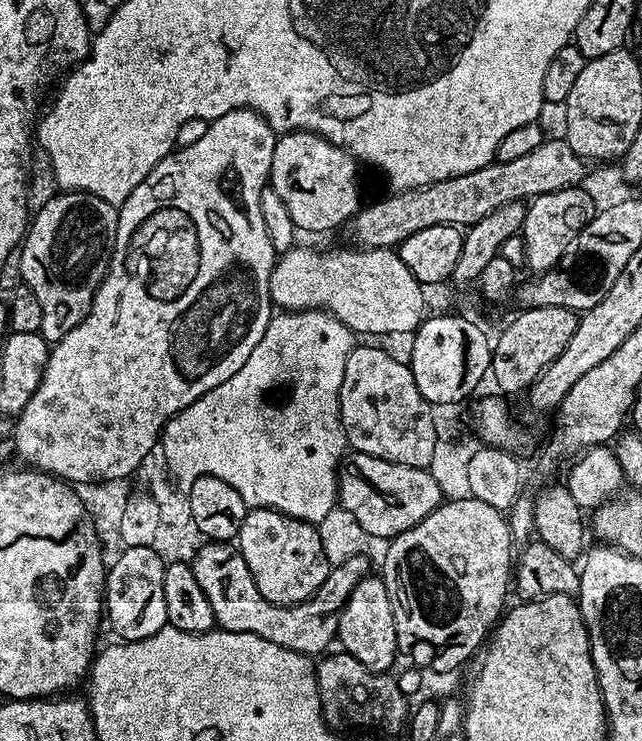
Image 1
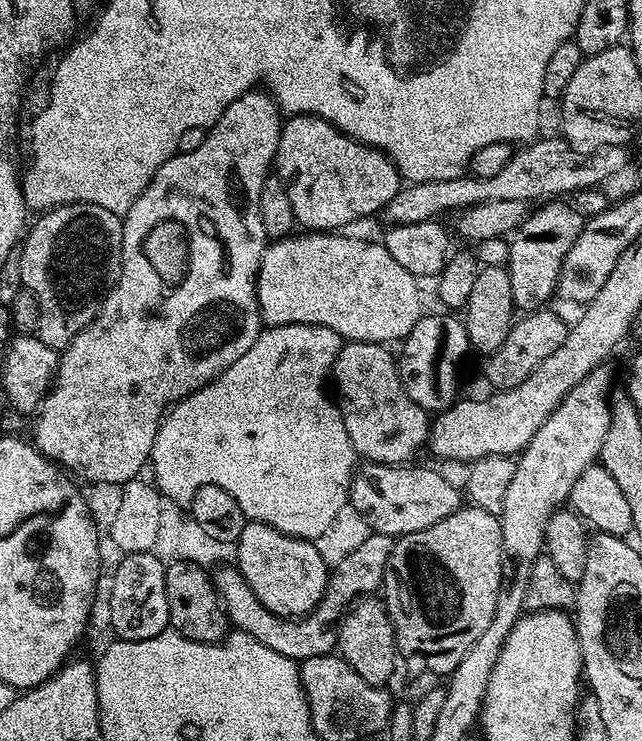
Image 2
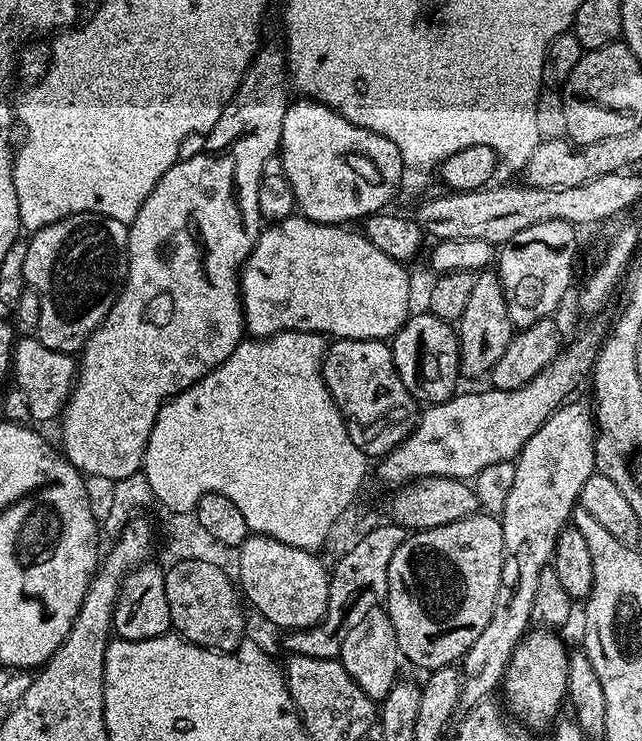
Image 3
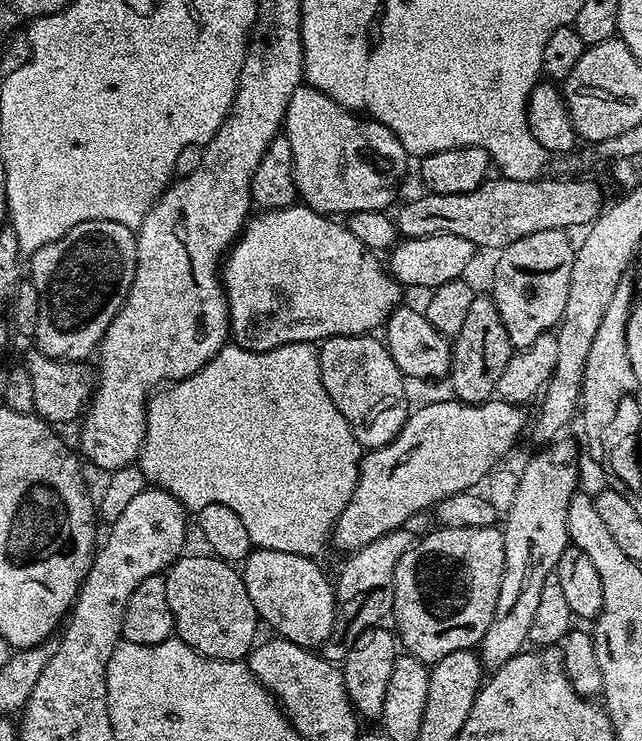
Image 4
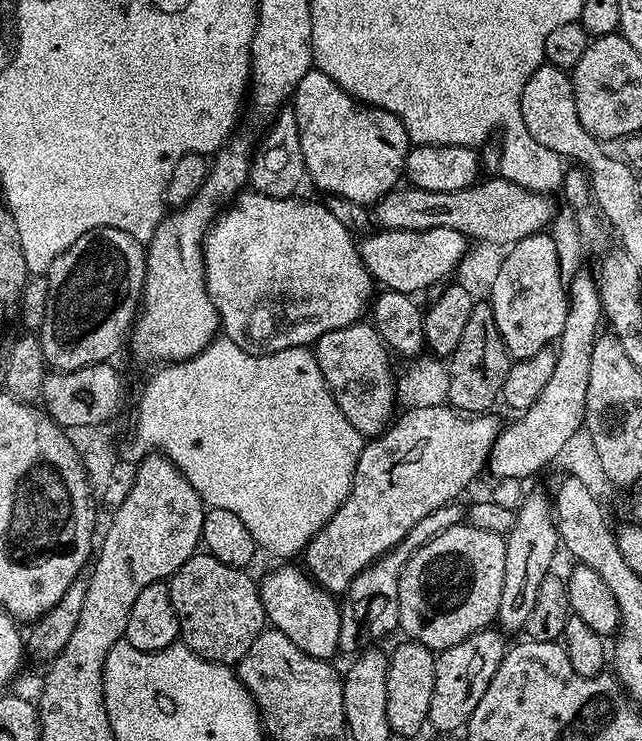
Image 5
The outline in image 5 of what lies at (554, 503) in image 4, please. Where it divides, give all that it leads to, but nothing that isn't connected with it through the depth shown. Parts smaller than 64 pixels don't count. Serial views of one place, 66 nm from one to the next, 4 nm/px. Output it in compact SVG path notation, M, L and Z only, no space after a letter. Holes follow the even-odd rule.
M540 492L533 496L525 495L523 503L515 509L515 514L514 526L506 534L506 578L502 578L502 602L498 606L495 623L505 633L520 634L526 626L526 618L530 618L534 598L538 595L538 586L542 586L542 578L553 571L556 548L558 552L558 533L553 501L549 497L547 500Z

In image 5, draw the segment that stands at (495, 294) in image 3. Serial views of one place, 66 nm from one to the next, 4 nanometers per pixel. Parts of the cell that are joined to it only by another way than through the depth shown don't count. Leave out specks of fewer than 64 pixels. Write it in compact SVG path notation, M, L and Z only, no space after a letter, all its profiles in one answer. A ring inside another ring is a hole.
M473 303L470 319L458 342L458 350L447 361L450 390L447 403L461 414L484 414L495 400L501 399L500 391L506 382L506 374L512 369L513 359L508 355L498 334L498 322L494 322L494 310L491 303Z

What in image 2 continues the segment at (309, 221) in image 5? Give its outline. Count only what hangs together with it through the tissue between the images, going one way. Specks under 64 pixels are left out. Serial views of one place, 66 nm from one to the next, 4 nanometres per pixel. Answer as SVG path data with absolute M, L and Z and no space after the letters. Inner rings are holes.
M304 230L299 234L286 236L282 240L272 240L265 247L260 268L256 271L256 297L260 307L260 318L267 327L273 328L283 324L321 324L330 330L334 330L345 341L361 340L362 342L383 344L385 346L391 345L391 340L396 340L395 342L403 341L404 337L410 334L410 330L414 330L414 326L422 315L420 288L416 285L419 284L417 277L412 276L410 270L406 270L399 262L394 262L394 258L390 258L390 254L384 248L383 243L371 244L370 241L359 240L356 236L344 236L348 234L325 234L311 230Z

